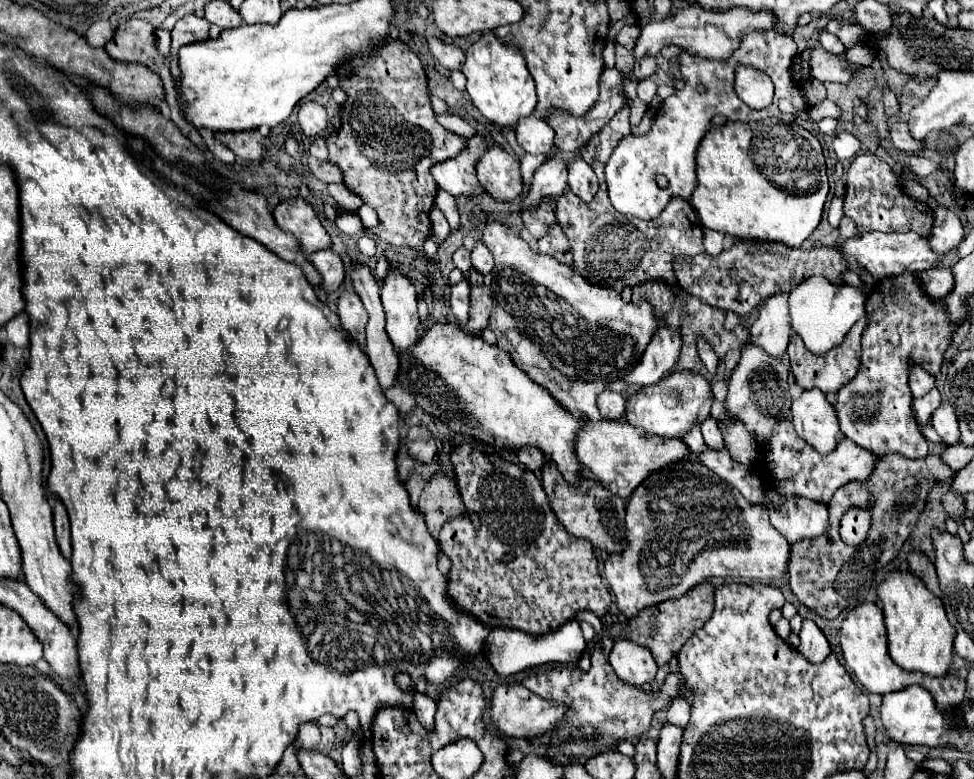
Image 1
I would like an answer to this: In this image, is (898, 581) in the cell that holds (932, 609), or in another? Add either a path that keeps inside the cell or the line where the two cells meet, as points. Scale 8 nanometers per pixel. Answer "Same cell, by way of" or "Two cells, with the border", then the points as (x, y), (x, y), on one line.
Same cell, by way of (912, 605)

